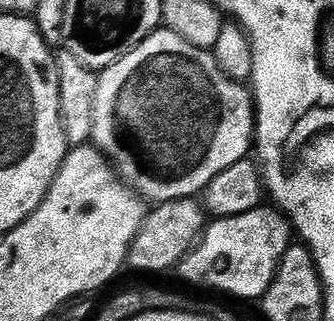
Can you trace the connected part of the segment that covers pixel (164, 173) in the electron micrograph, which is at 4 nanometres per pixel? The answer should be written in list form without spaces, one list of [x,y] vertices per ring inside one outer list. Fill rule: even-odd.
[[[159,29],[99,74],[96,113],[92,116],[93,146],[106,156],[115,175],[147,204],[201,196],[224,169],[251,154],[256,139],[254,97],[244,88],[221,71],[209,50],[184,41],[180,33]],[[130,135],[138,143],[130,143]]]

